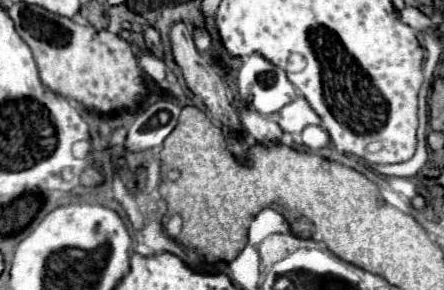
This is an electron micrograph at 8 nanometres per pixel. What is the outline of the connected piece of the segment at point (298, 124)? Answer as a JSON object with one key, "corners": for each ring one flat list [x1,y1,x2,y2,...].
{"corners":[[296,97,292,103,282,107,278,115,280,115,278,125,290,135,298,135,302,133,304,127,320,123,320,117,316,117,314,109,308,105,304,97]]}

